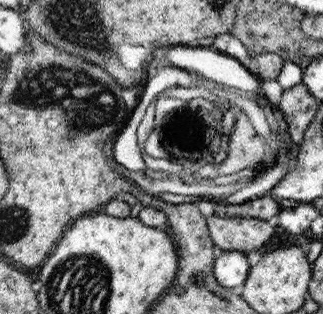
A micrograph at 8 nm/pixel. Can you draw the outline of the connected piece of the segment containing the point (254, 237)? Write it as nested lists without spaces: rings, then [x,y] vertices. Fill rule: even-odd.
[[[221,217],[206,220],[210,238],[218,251],[241,251],[245,254],[261,249],[275,233],[275,229],[253,217]]]

